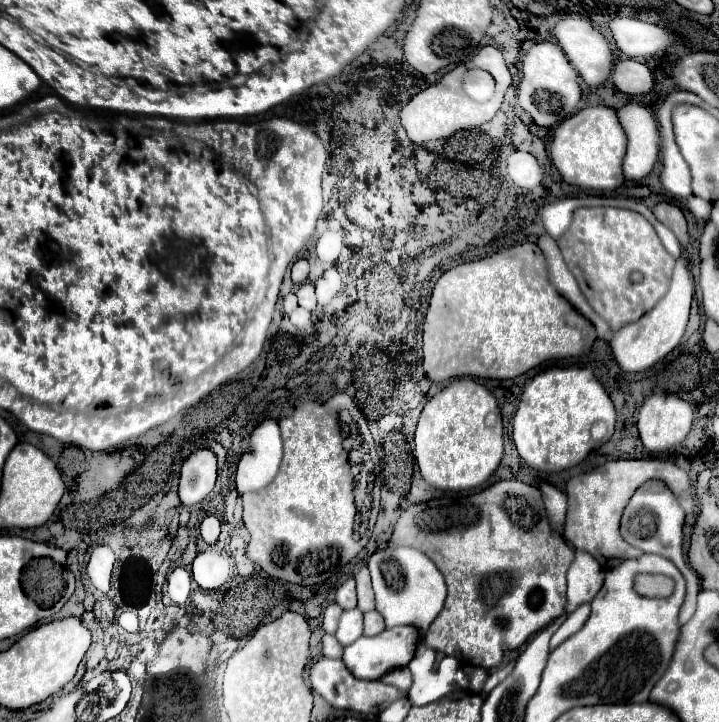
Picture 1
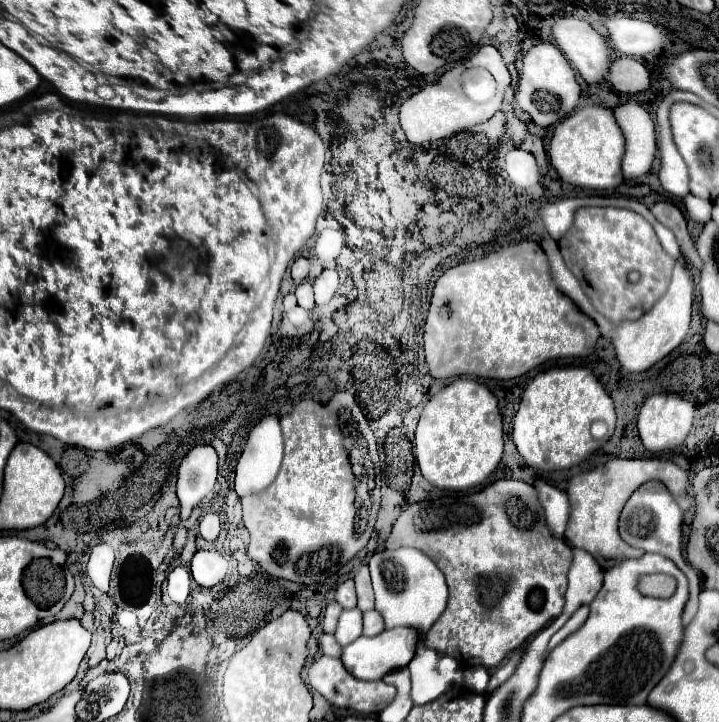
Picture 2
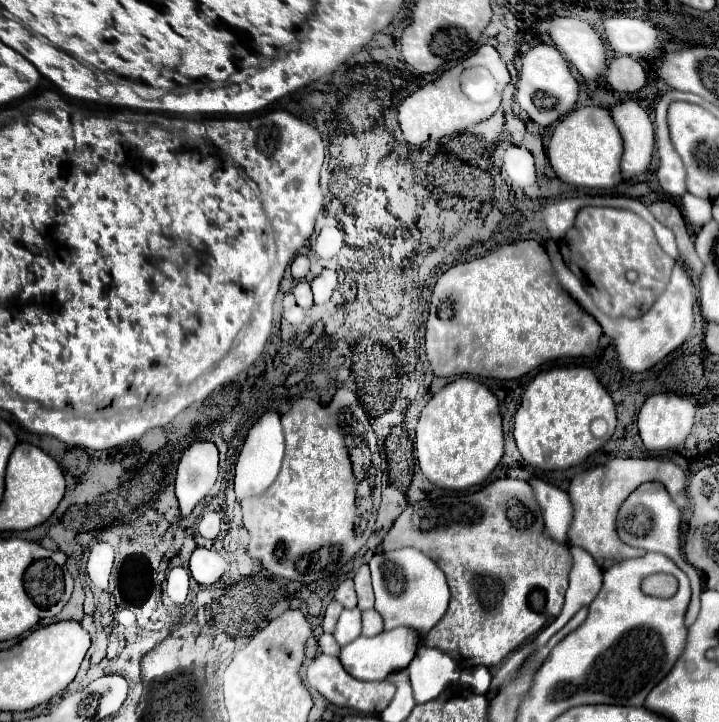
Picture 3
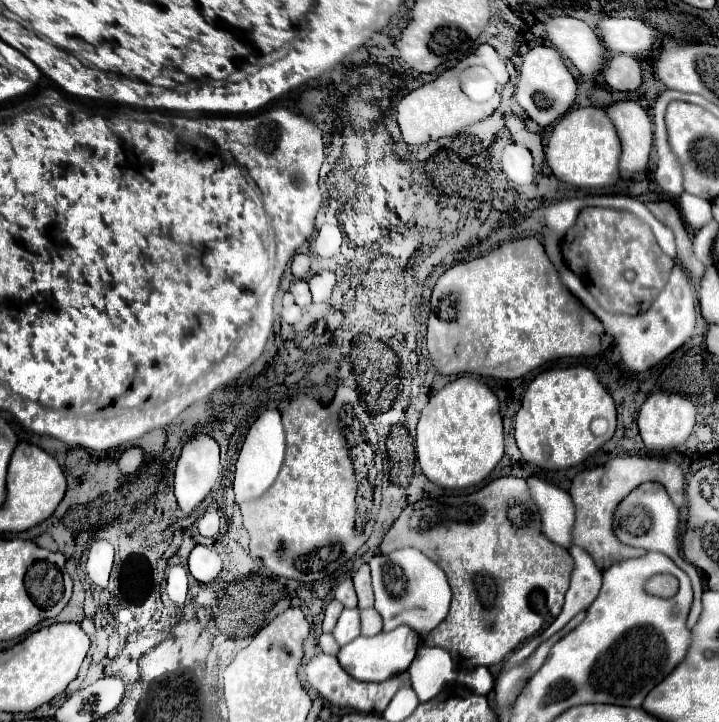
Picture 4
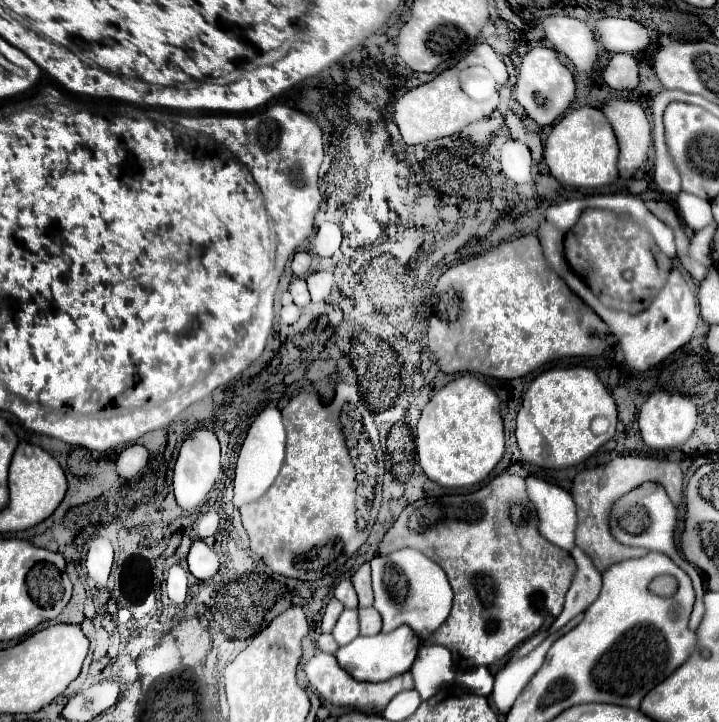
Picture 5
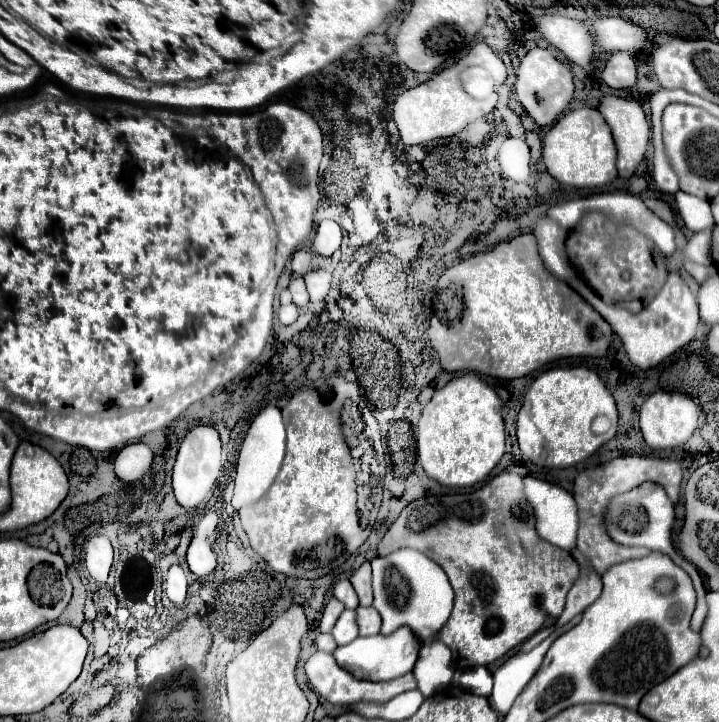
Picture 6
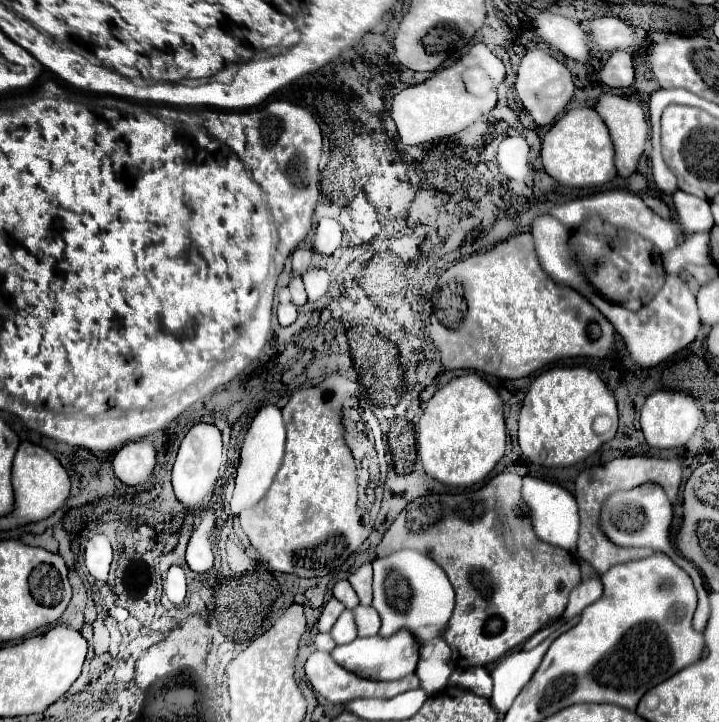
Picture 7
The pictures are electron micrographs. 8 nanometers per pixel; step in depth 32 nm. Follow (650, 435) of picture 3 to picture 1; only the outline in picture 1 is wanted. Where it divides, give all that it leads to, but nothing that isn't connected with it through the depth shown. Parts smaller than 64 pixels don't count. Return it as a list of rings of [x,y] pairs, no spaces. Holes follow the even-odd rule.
[[[652,394],[644,400],[644,404],[638,410],[638,430],[640,440],[648,452],[664,452],[670,448],[676,448],[684,442],[686,434],[692,428],[694,420],[694,406],[686,400],[682,400],[676,394]]]

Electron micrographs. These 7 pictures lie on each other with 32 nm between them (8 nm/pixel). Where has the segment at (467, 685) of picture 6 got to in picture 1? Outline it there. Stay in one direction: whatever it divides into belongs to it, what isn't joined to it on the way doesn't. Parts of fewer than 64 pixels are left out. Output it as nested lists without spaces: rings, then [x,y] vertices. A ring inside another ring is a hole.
[[[476,666],[476,668],[468,674],[468,688],[470,688],[472,692],[482,692],[484,682],[486,682],[486,676],[488,676],[488,672],[486,672],[484,668]]]

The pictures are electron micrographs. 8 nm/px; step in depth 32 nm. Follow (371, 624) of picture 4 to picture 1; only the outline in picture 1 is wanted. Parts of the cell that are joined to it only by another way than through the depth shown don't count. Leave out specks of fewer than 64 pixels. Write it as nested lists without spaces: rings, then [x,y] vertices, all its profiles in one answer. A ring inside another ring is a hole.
[[[372,610],[364,614],[364,636],[376,636],[384,630],[384,618]]]

